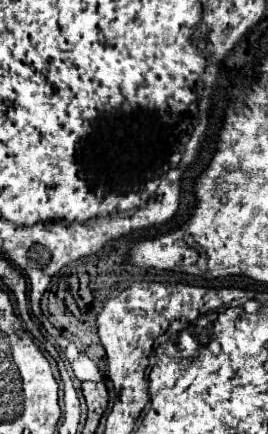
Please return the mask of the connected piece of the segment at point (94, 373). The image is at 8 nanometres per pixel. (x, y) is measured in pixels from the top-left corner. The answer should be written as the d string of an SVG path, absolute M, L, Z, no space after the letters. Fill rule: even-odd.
M46 323L46 331L56 339L56 343L58 343L58 347L60 347L62 355L70 361L70 365L72 365L72 369L74 369L74 375L76 375L80 381L102 381L102 375L100 375L96 363L94 363L86 353L80 353L80 351L76 349L76 345L70 343L68 339L64 339L64 337L60 335L60 331L54 329L50 323Z

